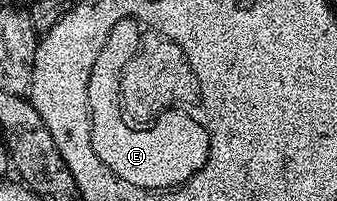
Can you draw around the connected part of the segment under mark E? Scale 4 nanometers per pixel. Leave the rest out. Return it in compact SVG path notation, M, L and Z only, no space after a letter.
M132 19L117 21L105 45L101 47L97 60L90 71L88 98L90 109L90 145L97 157L115 176L123 181L139 185L164 185L183 181L195 173L206 155L206 136L189 119L178 125L174 121L164 125L163 131L148 135L133 135L118 120L116 111L116 84L119 68L127 62L128 55L135 50L136 32Z

